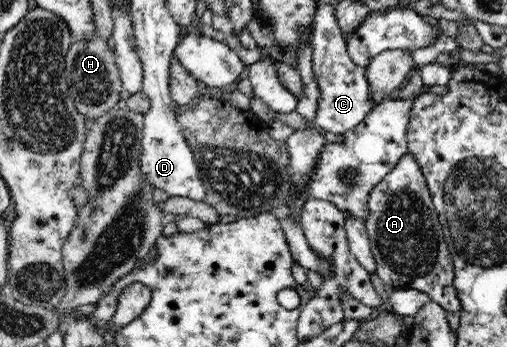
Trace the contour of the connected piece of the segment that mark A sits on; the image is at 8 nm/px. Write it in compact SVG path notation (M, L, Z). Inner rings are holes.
M408 152L396 162L396 166L384 176L368 196L368 218L364 221L376 260L376 275L389 290L416 289L430 296L431 301L452 314L463 310L454 285L455 275L451 253L443 239L443 228L439 221L431 194L416 159Z

